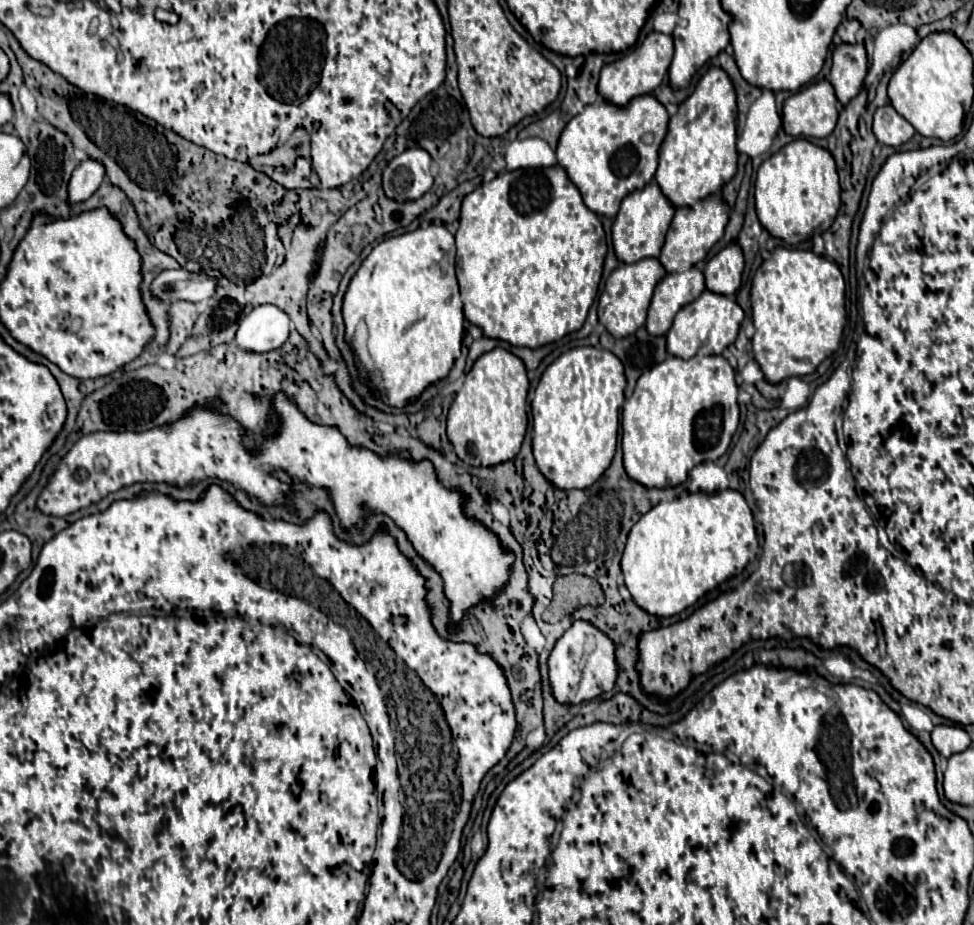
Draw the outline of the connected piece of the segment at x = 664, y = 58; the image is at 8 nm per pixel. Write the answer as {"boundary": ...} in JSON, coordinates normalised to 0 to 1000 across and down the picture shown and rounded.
{"boundary":[[[672,32],[666,35],[654,54],[642,58],[633,67],[619,71],[617,84],[615,84],[617,104],[625,110],[631,110],[633,115],[640,115],[652,104],[668,102],[685,82],[689,63],[691,63],[691,39],[681,37],[681,35],[672,35]]]}

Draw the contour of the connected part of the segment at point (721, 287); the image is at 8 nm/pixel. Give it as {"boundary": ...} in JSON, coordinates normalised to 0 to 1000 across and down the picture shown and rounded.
{"boundary":[[[757,262],[746,264],[736,277],[726,283],[724,307],[730,316],[753,320],[761,307],[761,294],[765,288],[763,270]]]}

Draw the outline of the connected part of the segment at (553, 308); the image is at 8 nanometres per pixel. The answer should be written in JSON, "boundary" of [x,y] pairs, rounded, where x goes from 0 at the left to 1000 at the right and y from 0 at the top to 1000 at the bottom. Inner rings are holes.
{"boundary":[[[574,177],[564,179],[564,182],[537,182],[537,184],[527,184],[527,186],[514,186],[504,197],[496,197],[494,201],[490,201],[486,208],[479,210],[479,214],[475,214],[471,249],[467,251],[467,259],[469,259],[469,303],[471,303],[471,311],[473,311],[475,337],[477,337],[477,344],[482,348],[490,350],[498,363],[518,368],[527,374],[553,376],[557,372],[572,370],[580,361],[590,359],[599,352],[603,337],[615,314],[619,281],[621,281],[621,272],[623,272],[623,259],[621,259],[621,249],[619,249],[615,234],[599,221],[599,214],[597,214],[592,201],[584,195],[582,186]]]}

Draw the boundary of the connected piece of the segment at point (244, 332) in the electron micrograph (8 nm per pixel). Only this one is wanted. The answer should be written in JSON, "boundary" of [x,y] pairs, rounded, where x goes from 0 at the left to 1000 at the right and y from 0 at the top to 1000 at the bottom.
{"boundary":[[[264,331],[249,344],[243,357],[243,372],[249,378],[260,381],[276,381],[297,365],[299,357],[299,344],[295,337],[286,335],[286,331]]]}

